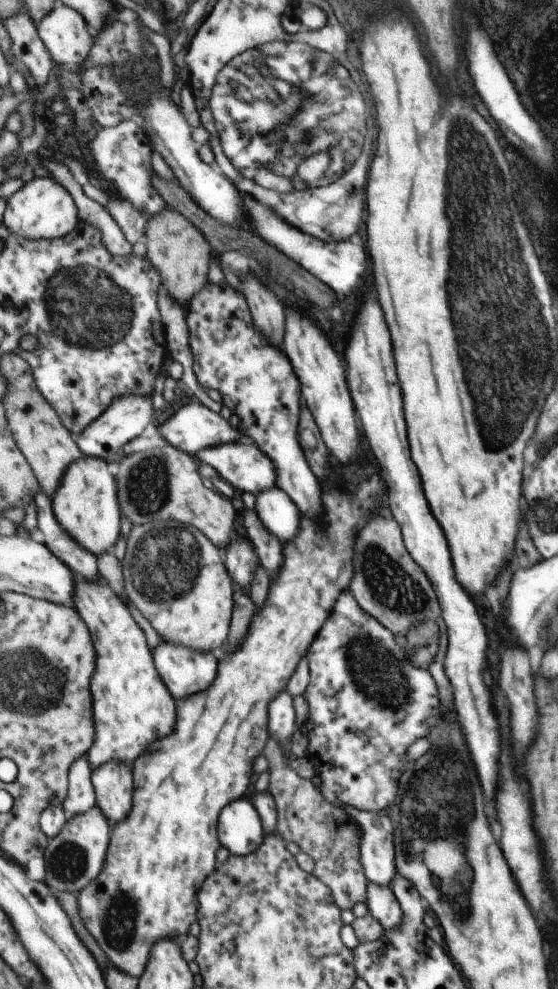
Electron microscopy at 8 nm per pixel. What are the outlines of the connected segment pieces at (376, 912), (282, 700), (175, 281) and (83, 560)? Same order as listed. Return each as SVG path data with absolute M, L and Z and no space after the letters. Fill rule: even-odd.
M370 882L366 903L370 913L379 919L386 930L400 928L403 924L404 910L390 886Z
M283 692L281 696L277 696L271 706L269 706L269 728L271 734L275 736L280 743L281 750L287 748L287 740L291 738L291 734L295 732L295 706L293 706L293 696L290 692Z
M169 206L148 219L145 243L145 257L161 271L165 288L181 306L187 308L192 298L209 284L209 266L215 257L212 244L194 222Z
M41 491L36 494L36 518L42 532L43 542L65 564L71 567L75 577L83 575L84 579L96 581L100 578L97 556L81 546L59 522L55 516L52 498Z

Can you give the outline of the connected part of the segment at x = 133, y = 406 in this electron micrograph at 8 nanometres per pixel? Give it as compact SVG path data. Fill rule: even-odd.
M130 394L117 397L112 405L77 437L77 444L87 456L111 458L115 454L120 454L128 442L140 437L151 422L155 423L153 418L155 418L155 408L153 408L153 398L150 396Z

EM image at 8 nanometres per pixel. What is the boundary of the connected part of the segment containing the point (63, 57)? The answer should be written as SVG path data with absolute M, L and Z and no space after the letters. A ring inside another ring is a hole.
M57 1L53 10L40 20L37 28L40 37L43 39L47 50L52 54L55 62L74 69L82 62L86 62L94 45L94 36L90 33L88 25L82 12L71 8L61 1Z

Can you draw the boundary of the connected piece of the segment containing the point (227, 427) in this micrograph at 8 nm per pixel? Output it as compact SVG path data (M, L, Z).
M195 399L193 402L182 406L162 425L158 425L157 432L169 445L184 450L187 454L197 454L200 450L210 446L226 445L243 439L239 425L233 428L225 418L221 417L221 414Z

